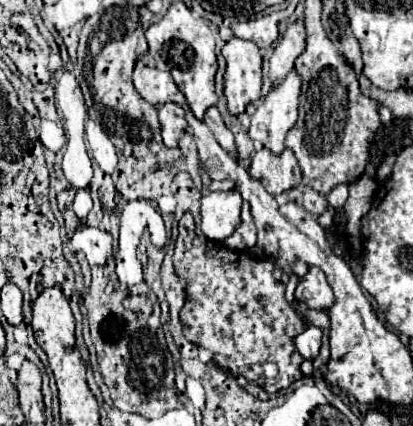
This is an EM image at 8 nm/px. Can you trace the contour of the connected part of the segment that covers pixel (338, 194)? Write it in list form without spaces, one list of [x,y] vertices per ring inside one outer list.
[[[349,183],[337,185],[337,187],[329,193],[329,205],[341,209],[341,207],[345,205],[345,201],[347,201],[347,195],[349,195]]]

